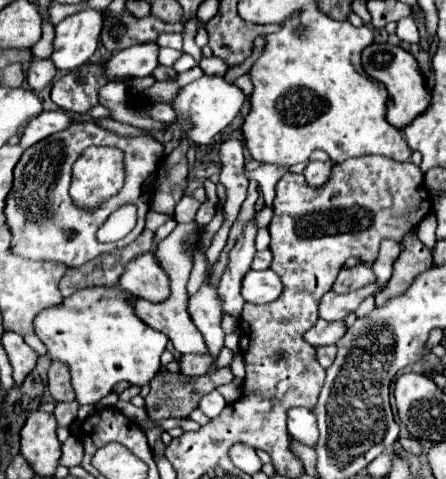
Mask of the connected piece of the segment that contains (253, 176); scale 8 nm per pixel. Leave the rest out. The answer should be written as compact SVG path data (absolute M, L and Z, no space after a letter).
M261 164L257 170L247 172L247 178L249 180L257 180L257 182L259 182L267 206L271 206L271 202L273 202L273 198L275 198L275 184L277 184L277 180L279 180L287 170L289 170L287 166Z

